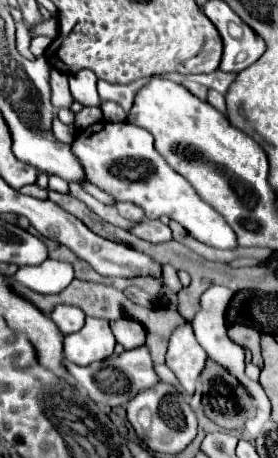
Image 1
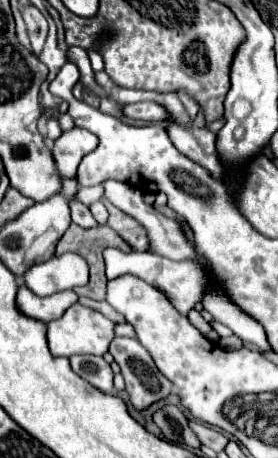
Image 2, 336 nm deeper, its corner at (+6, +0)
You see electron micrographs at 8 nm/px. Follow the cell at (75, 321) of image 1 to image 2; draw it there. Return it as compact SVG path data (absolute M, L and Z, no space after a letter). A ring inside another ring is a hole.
M20 284L18 296L16 296L16 306L28 318L52 322L52 320L60 318L64 314L64 310L68 310L68 306L72 306L76 300L78 300L78 296L74 294L74 290L64 290L64 292L56 292L52 296L40 298L32 290L28 290L24 284Z

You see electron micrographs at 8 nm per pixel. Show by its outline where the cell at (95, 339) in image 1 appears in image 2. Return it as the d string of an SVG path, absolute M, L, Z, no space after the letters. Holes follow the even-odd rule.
M72 304L62 318L58 320L52 320L46 324L48 326L48 346L50 346L50 352L54 356L74 356L74 354L96 354L96 356L102 356L110 342L114 340L114 324L102 316L98 310L92 310L92 308L86 308L82 304Z

